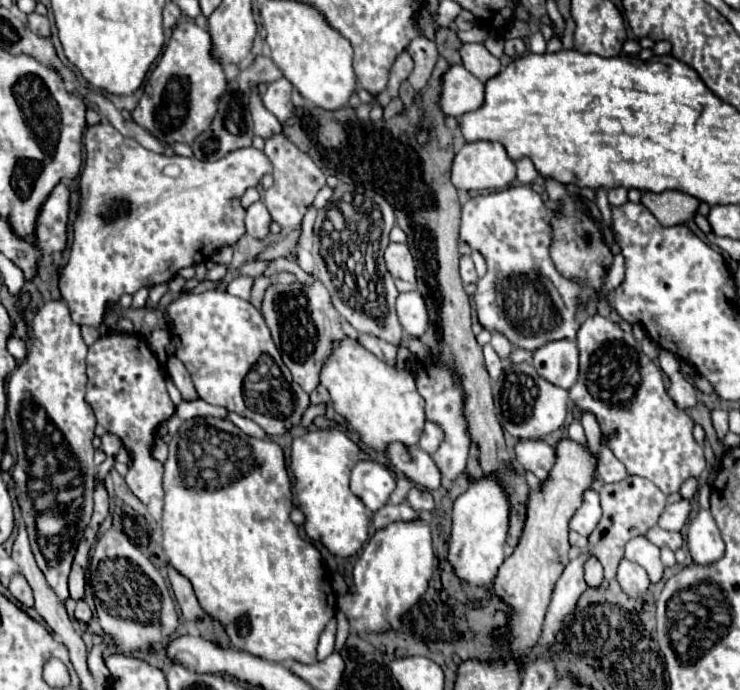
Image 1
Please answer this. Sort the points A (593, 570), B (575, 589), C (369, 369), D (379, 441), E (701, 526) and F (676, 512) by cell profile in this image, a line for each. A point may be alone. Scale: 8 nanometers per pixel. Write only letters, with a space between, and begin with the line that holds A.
A
B
C D
E
F

